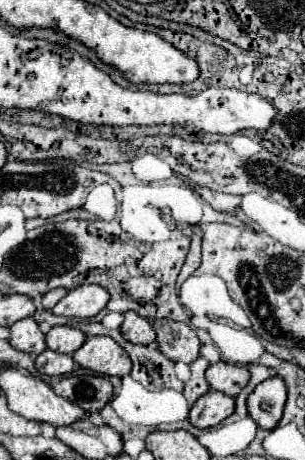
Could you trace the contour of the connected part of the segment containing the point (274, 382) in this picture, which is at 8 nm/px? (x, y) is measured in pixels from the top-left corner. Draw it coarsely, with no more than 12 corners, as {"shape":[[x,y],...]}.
{"shape":[[275,375],[259,383],[249,399],[251,419],[275,429],[287,401],[285,381]]}

